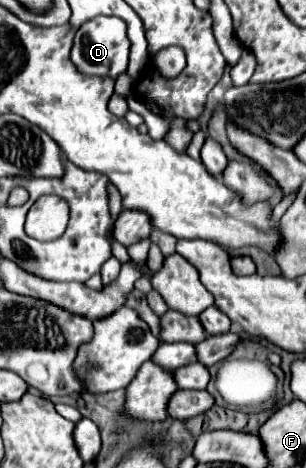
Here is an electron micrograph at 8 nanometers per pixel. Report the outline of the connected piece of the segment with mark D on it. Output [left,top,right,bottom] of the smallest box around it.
[70,16,130,78]

